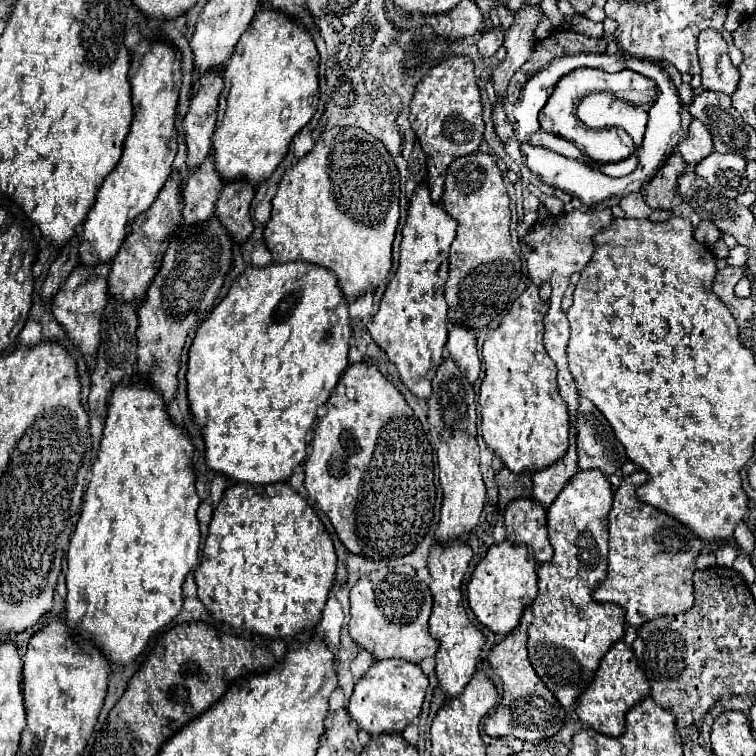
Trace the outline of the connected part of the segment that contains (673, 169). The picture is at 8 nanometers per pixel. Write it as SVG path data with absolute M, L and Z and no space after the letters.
M672 153L666 163L658 169L654 179L642 189L644 201L652 209L674 209L682 203L682 195L676 191L678 189L678 177L684 175L686 163L680 153Z

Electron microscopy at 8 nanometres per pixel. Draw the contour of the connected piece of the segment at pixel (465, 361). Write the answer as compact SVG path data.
M450 325L448 331L448 353L452 359L456 359L460 371L474 383L480 373L480 359L476 349L476 333L466 325Z

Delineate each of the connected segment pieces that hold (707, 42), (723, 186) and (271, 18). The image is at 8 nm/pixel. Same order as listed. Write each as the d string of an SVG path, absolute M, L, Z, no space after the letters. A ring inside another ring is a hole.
M706 29L698 37L698 57L702 67L702 87L732 95L738 85L738 69L728 57L728 43L714 29Z
M734 153L708 155L696 165L696 175L730 199L736 199L740 193L748 189L746 159Z
M260 7L240 37L230 63L224 69L224 81L230 81L220 95L218 121L212 137L216 169L224 181L236 177L252 177L250 181L260 183L274 173L280 161L286 157L294 135L312 119L318 107L318 63L320 55L312 41L312 35L300 27L300 23L274 7Z

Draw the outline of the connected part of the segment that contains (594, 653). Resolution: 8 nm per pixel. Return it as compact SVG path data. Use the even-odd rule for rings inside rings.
M598 469L578 471L562 493L548 507L548 537L554 547L554 557L538 565L538 597L532 603L532 625L528 627L528 653L530 663L544 685L556 699L572 711L578 695L594 679L604 653L624 635L624 609L614 603L598 603L592 599L594 589L604 581L608 567L608 511L612 507L612 487L608 477Z

